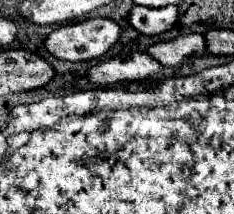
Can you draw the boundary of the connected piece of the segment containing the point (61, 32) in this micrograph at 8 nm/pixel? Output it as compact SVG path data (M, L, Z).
M94 17L54 29L44 47L62 61L88 61L102 57L120 37L120 27L112 19Z

